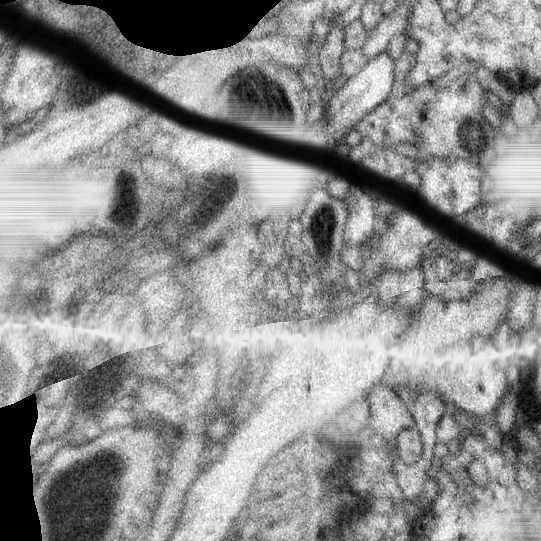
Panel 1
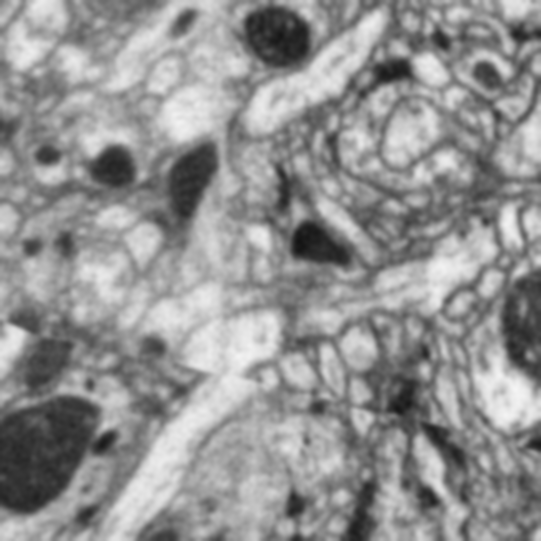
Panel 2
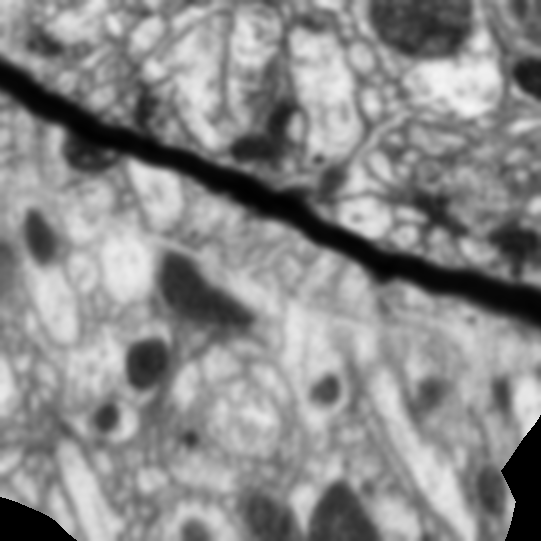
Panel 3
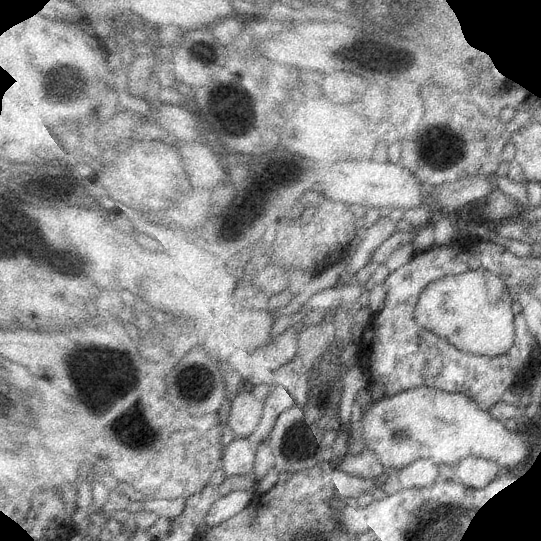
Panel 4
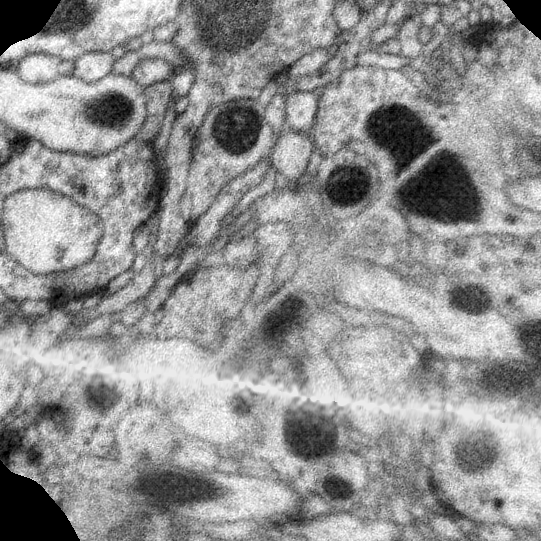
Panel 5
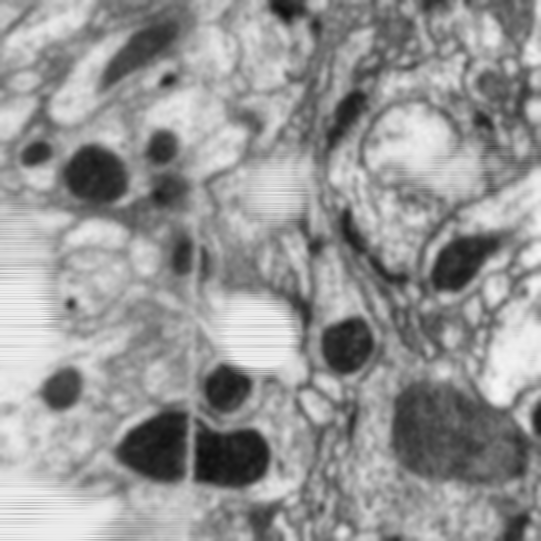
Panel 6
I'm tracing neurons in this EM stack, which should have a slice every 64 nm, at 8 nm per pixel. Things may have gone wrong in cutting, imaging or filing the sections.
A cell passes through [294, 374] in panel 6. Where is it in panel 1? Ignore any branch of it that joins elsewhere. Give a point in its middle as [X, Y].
[388, 415]

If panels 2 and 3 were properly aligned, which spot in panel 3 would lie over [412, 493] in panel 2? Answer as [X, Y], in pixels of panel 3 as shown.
[495, 257]

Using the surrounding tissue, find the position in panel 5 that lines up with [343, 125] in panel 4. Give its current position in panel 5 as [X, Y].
[197, 419]

